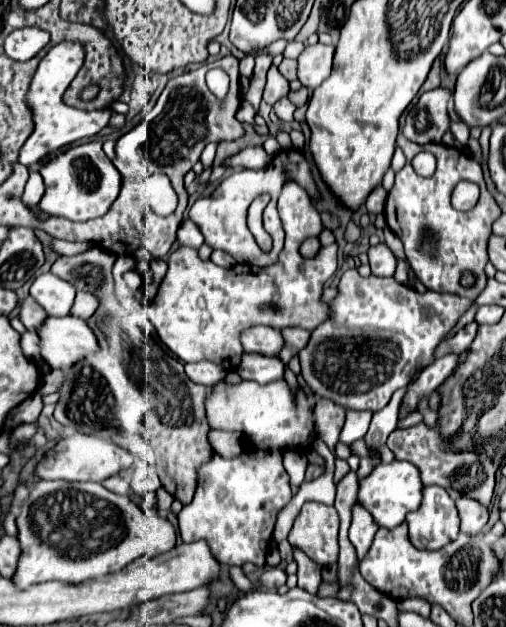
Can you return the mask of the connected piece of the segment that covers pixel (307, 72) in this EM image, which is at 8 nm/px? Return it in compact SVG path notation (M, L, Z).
M324 44L306 46L306 50L298 58L298 80L306 88L312 88L312 90L318 84L322 84L332 72L334 52L336 52L336 46L332 44L330 46L324 46Z

